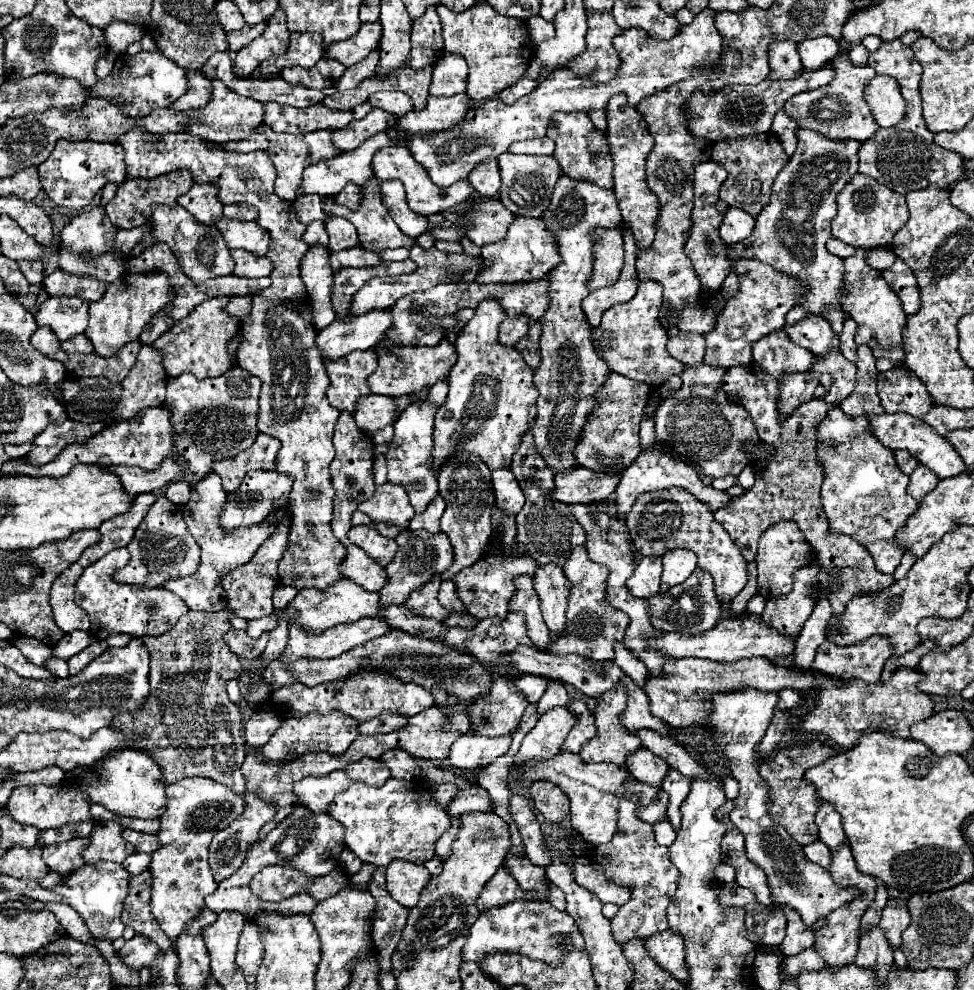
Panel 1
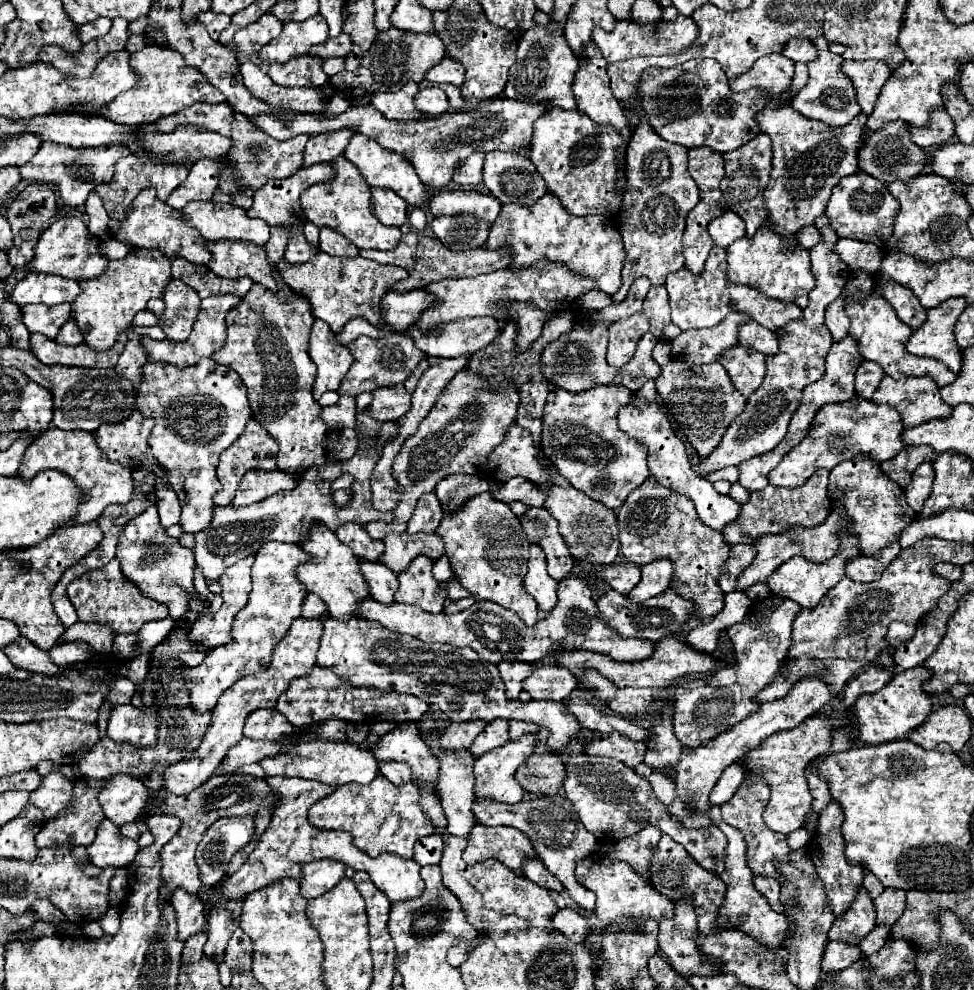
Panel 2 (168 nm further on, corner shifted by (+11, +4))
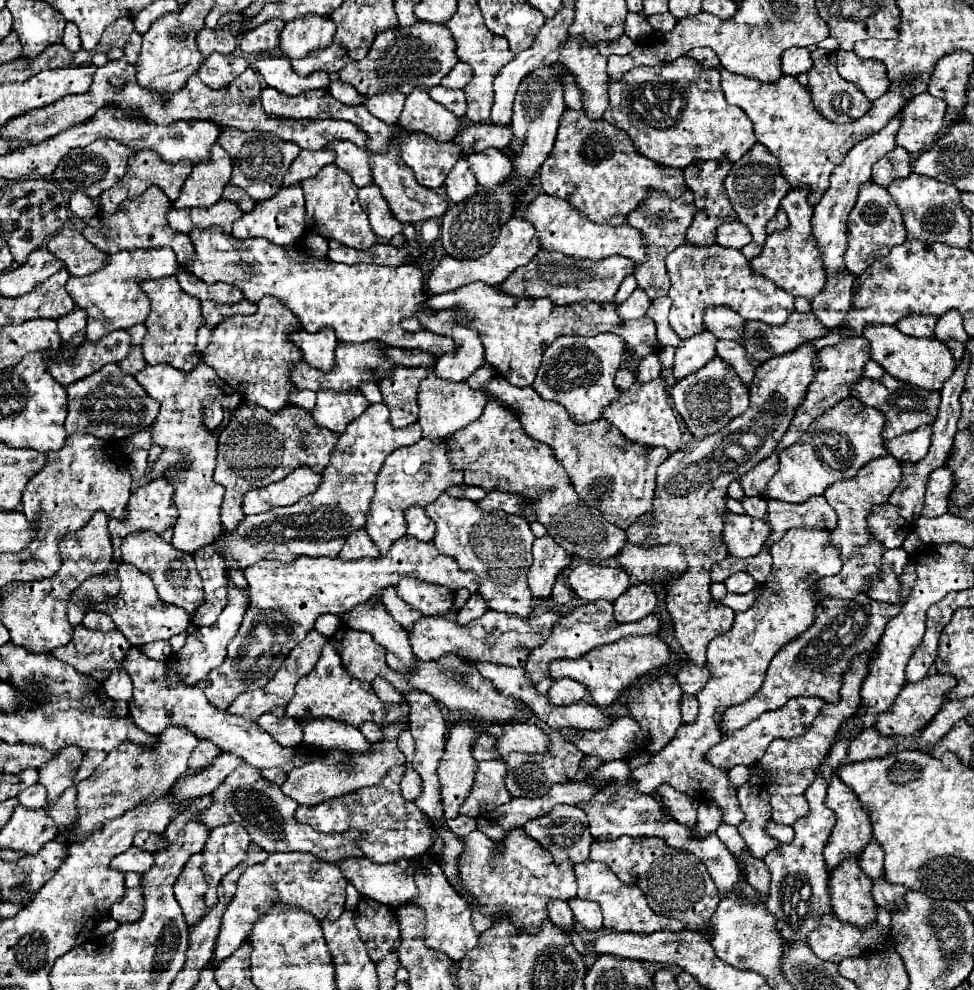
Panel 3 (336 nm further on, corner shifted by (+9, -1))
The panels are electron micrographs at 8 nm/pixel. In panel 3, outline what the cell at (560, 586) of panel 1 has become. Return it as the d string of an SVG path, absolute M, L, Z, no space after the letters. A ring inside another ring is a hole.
M543 535L533 541L533 565L529 567L527 581L533 597L551 597L551 587L555 577L569 567L571 555L563 551L551 535Z

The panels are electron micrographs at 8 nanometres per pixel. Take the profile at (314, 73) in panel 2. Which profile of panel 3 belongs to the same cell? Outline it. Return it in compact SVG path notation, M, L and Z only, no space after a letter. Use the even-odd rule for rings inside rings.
M263 57L255 61L257 71L263 75L265 83L281 93L297 95L305 93L309 89L327 89L329 87L329 75L325 71L311 73L309 77L301 77L293 73L293 65L285 57Z

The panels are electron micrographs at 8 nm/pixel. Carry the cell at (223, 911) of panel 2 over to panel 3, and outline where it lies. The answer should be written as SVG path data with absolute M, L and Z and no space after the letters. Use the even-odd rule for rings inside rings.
M273 853L267 861L251 865L243 871L237 881L237 891L229 901L223 919L219 937L215 943L214 968L221 959L229 957L247 937L261 913L267 913L273 901L283 901L289 905L303 907L305 911L313 913L319 921L321 919L337 919L345 907L345 879L337 865L325 865L325 861L317 861L311 853Z

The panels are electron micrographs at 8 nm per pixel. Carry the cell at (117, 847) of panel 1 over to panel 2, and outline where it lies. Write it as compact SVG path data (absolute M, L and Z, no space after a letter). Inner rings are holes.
M105 818L97 828L95 842L87 846L87 852L91 862L99 868L107 868L107 866L123 868L135 860L139 852L139 844L119 834L119 828Z

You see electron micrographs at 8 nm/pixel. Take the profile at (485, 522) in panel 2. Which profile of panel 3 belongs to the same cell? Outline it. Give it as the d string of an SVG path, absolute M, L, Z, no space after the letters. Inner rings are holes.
M443 493L437 501L425 507L425 513L435 521L435 547L453 557L457 565L479 577L477 593L485 597L489 609L511 613L517 617L533 615L533 597L527 587L527 569L531 565L531 543L535 535L527 521L517 515L493 511L485 513L475 501L455 499Z

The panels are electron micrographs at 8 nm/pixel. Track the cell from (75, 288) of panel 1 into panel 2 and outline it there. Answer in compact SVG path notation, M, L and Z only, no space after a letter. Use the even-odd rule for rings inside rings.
M27 274L17 282L9 300L19 308L27 304L63 304L73 302L79 296L79 284L75 280L67 280L57 274Z

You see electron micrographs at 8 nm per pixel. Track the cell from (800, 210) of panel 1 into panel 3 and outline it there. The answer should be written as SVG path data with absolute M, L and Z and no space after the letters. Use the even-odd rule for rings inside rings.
M721 69L721 85L725 99L731 105L739 105L753 121L757 141L763 143L779 159L785 181L793 189L799 185L807 185L807 197L811 205L817 205L817 201L821 201L825 189L829 187L829 175L845 159L849 149L865 137L883 129L887 121L897 115L899 109L905 105L901 87L895 83L883 97L873 101L871 109L861 119L847 125L835 125L813 109L809 89L803 87L795 77L783 75L775 83L763 83Z

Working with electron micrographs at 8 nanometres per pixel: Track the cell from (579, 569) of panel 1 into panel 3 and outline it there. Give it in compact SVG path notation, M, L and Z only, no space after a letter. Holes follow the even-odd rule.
M491 609L485 611L483 617L473 619L469 625L459 625L445 617L421 617L413 623L413 629L409 629L409 643L415 657L421 657L423 661L433 661L443 653L455 653L467 661L489 661L497 665L523 667L529 653L547 641L549 631L553 631L553 625L561 621L561 617L563 613L543 613L533 619L523 619Z

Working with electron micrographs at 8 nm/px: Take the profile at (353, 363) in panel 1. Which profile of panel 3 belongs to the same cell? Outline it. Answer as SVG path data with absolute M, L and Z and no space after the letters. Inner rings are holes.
M321 329L317 333L307 333L307 331L297 331L291 335L293 343L301 349L303 359L313 365L315 369L323 369L325 373L333 371L335 367L335 347L337 347L337 337L333 329Z

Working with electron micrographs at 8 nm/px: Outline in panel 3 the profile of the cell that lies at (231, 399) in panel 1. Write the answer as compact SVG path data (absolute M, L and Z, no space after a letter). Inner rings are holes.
M199 363L193 371L177 371L171 365L147 365L143 371L135 375L137 383L159 401L161 409L157 413L157 421L153 421L151 429L151 443L159 445L161 449L177 451L181 455L179 465L173 465L165 471L165 479L175 487L173 503L177 505L177 523L173 533L173 547L183 553L195 553L201 545L211 545L221 535L221 501L225 489L213 481L215 457L217 457L217 443L221 427L209 429L203 423L203 401L205 399L219 399L223 409L227 409L233 417L237 407L241 405L243 397L225 381L219 381L217 373L205 363Z

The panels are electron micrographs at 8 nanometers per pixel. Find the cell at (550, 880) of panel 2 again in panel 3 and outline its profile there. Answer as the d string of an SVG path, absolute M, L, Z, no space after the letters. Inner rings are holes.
M549 901L549 917L557 927L573 925L573 913L571 913L567 901Z

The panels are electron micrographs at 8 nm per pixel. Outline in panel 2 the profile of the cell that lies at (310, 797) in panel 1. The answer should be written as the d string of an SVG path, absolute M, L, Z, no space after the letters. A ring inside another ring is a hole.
M309 740L309 742L281 742L275 756L259 760L267 776L299 776L309 780L321 780L333 784L335 780L357 780L369 784L377 776L377 760L371 752L351 744L351 742L327 742L327 740Z

